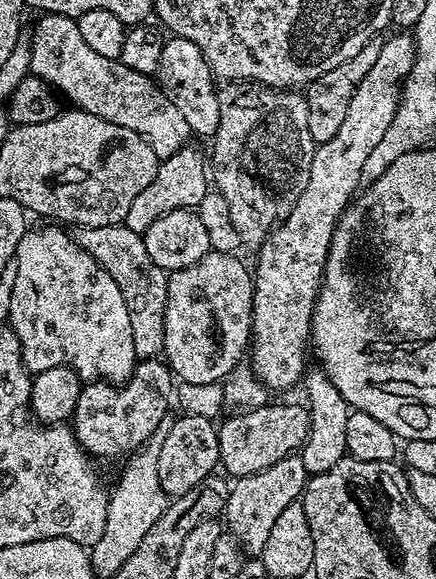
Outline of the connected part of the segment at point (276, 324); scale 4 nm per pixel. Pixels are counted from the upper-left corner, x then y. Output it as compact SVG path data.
M397 34L382 43L375 66L357 84L343 118L343 126L331 142L316 145L311 174L299 202L272 234L256 249L257 268L253 272L253 330L251 367L257 379L270 390L293 388L302 383L307 371L305 351L311 348L313 307L337 222L362 187L361 171L367 154L387 134L391 118L401 101L401 86L417 57L417 47L409 34Z

